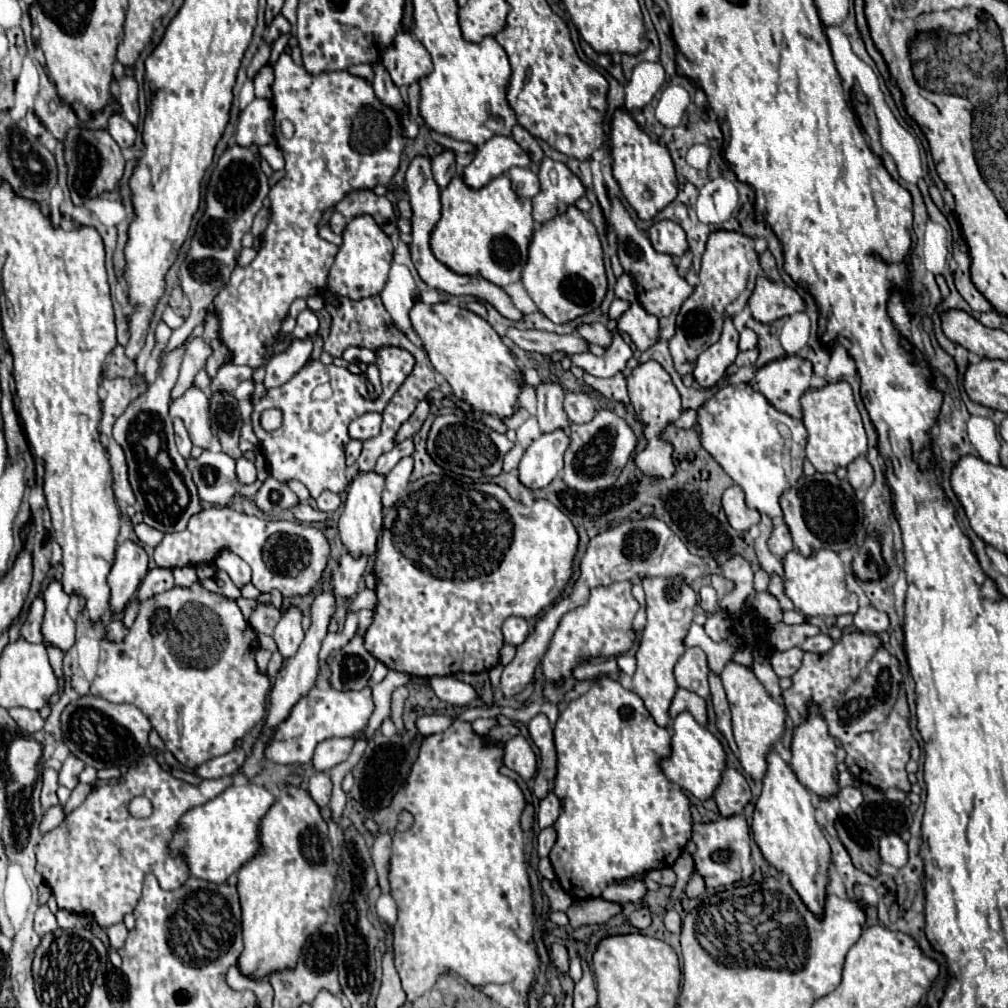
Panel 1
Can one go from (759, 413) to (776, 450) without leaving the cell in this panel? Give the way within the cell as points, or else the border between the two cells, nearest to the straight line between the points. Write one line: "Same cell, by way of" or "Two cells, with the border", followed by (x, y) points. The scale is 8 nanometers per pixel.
Same cell, by way of (770, 432)

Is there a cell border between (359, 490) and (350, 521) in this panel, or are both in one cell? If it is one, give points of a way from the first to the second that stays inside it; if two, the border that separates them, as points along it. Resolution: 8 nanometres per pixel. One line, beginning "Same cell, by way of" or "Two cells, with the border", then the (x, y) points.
Same cell, by way of (351, 506)

